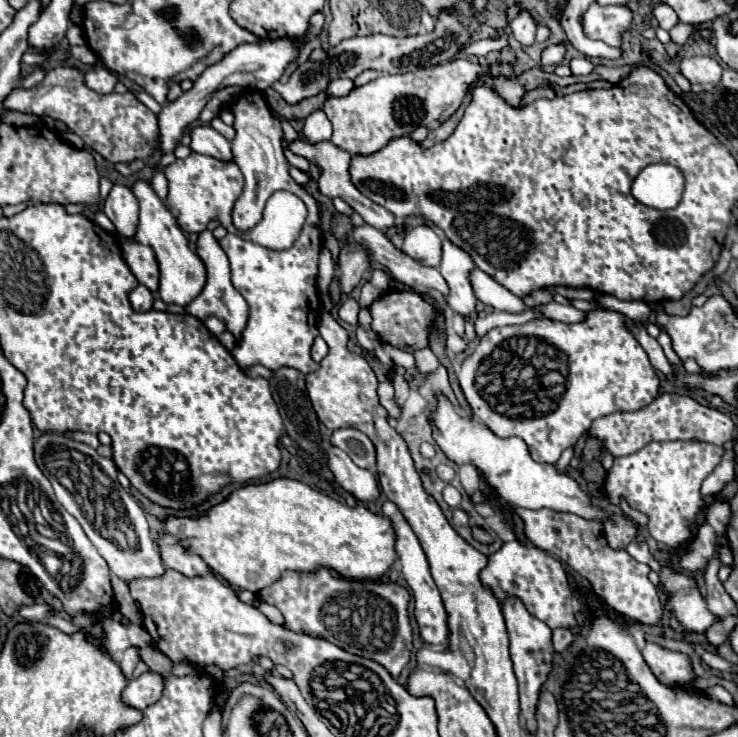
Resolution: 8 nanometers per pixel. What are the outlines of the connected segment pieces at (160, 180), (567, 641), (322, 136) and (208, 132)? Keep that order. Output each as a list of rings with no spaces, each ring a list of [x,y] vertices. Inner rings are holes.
[[[155,172],[151,186],[153,186],[153,190],[157,192],[157,196],[159,196],[161,200],[167,198],[167,192],[169,192],[169,190],[167,190],[167,178],[165,178],[163,172]]]
[[[557,628],[557,630],[553,630],[553,648],[555,648],[555,652],[563,652],[563,650],[567,650],[567,648],[571,646],[571,642],[573,642],[573,634],[571,634],[571,630],[565,630],[565,628]]]
[[[313,112],[303,122],[303,134],[309,142],[321,142],[331,138],[331,124],[325,120],[325,112]]]
[[[199,124],[189,130],[191,136],[191,150],[199,154],[209,154],[219,160],[231,160],[231,142],[223,138],[219,132],[215,132],[211,126]]]

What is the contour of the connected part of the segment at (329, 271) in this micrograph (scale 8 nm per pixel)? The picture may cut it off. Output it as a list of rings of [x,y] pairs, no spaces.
[[[323,248],[321,256],[319,256],[319,278],[317,278],[317,286],[319,286],[321,294],[327,292],[329,284],[333,280],[333,274],[335,274],[335,262],[331,258],[329,248]]]

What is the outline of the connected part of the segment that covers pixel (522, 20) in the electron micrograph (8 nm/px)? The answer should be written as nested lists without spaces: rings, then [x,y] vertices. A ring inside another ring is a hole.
[[[523,10],[511,24],[509,24],[511,34],[517,38],[521,46],[531,46],[535,42],[535,32],[537,32],[537,22],[529,10]]]

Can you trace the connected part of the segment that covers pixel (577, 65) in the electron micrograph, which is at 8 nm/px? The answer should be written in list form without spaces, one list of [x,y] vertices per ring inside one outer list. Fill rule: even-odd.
[[[577,56],[571,60],[571,70],[575,70],[575,74],[589,74],[595,70],[595,64],[593,60],[589,60],[587,56]]]

